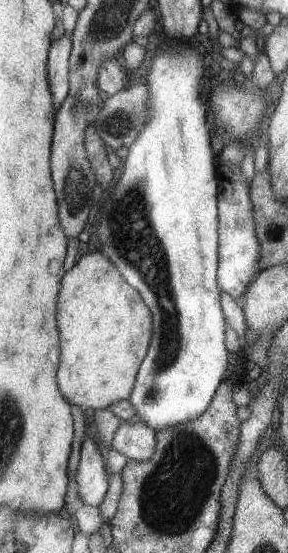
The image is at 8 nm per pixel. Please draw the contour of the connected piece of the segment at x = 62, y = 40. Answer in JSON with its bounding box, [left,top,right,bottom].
[46,35,71,114]

